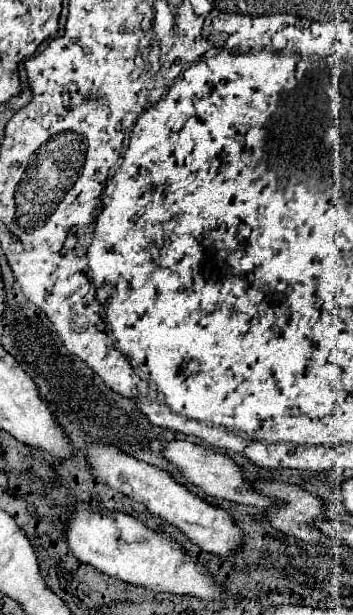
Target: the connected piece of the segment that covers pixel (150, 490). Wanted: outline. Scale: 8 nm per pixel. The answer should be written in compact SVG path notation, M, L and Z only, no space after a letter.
M100 442L90 444L88 454L90 454L88 464L90 464L96 480L130 496L136 502L146 504L146 508L152 514L178 526L204 552L228 556L228 554L234 554L242 546L242 530L236 526L236 520L220 506L214 506L214 504L202 500L200 496L192 494L184 484L176 482L168 472L164 472L156 466L144 464L144 462L132 460L132 456L124 456L124 452L116 452L116 448L108 448Z

